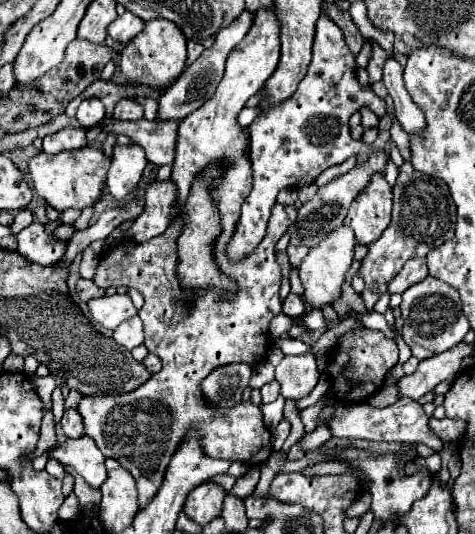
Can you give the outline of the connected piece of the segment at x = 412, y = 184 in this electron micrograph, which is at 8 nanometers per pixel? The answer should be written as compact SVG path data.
M404 162L398 168L398 178L392 188L394 206L392 206L392 220L390 226L382 232L382 236L368 246L368 254L358 268L358 276L364 280L366 288L362 298L366 308L372 310L378 298L386 292L388 282L396 276L396 272L404 266L410 258L424 258L430 250L444 244L446 240L454 238L454 224L456 224L456 206L452 202L450 190L438 178L420 174L412 168L410 162Z

